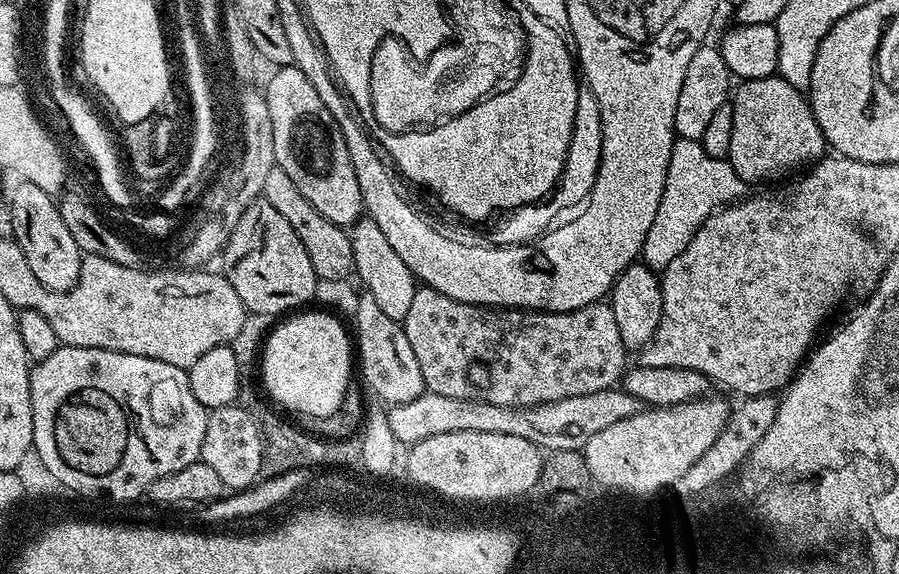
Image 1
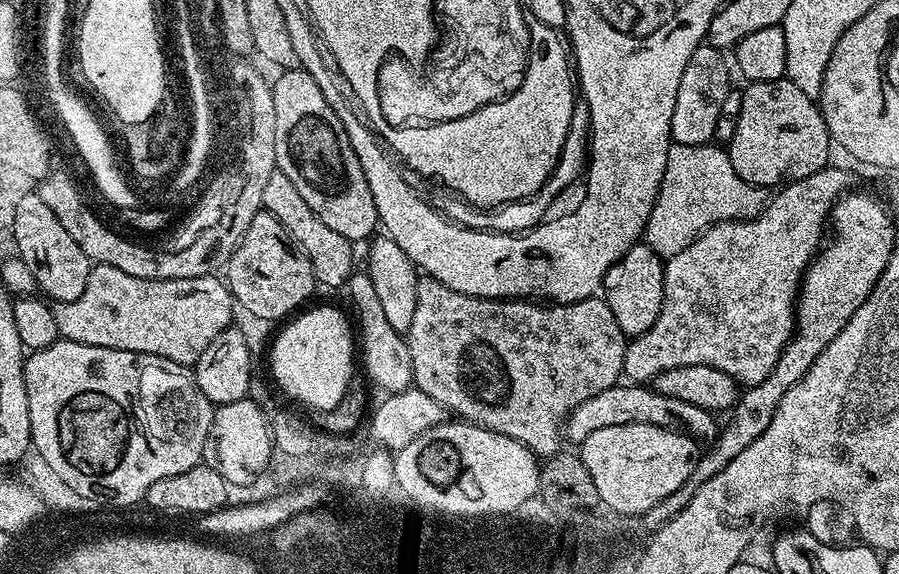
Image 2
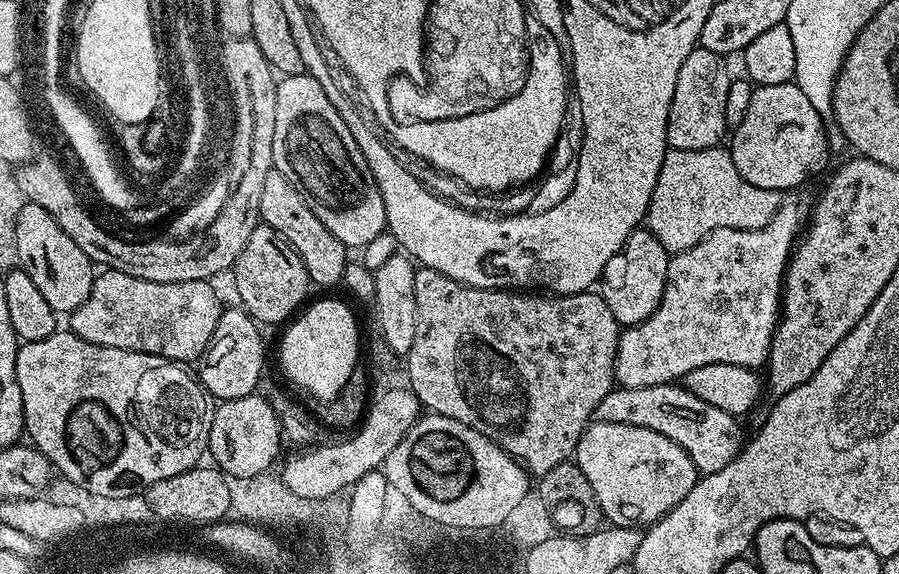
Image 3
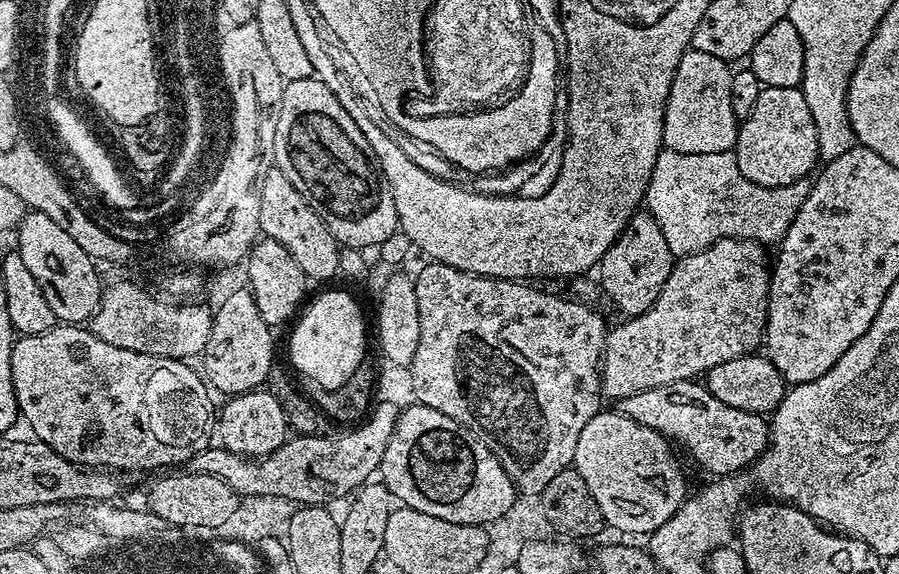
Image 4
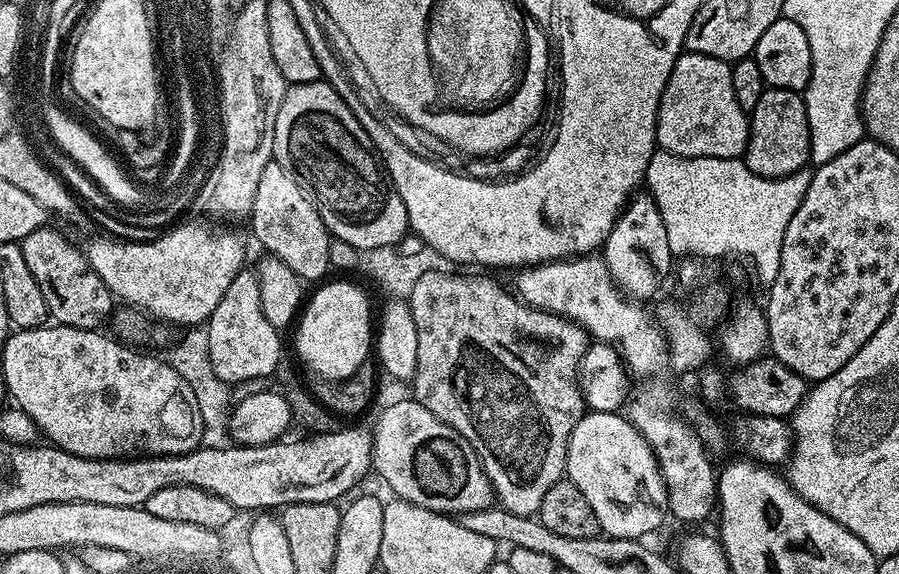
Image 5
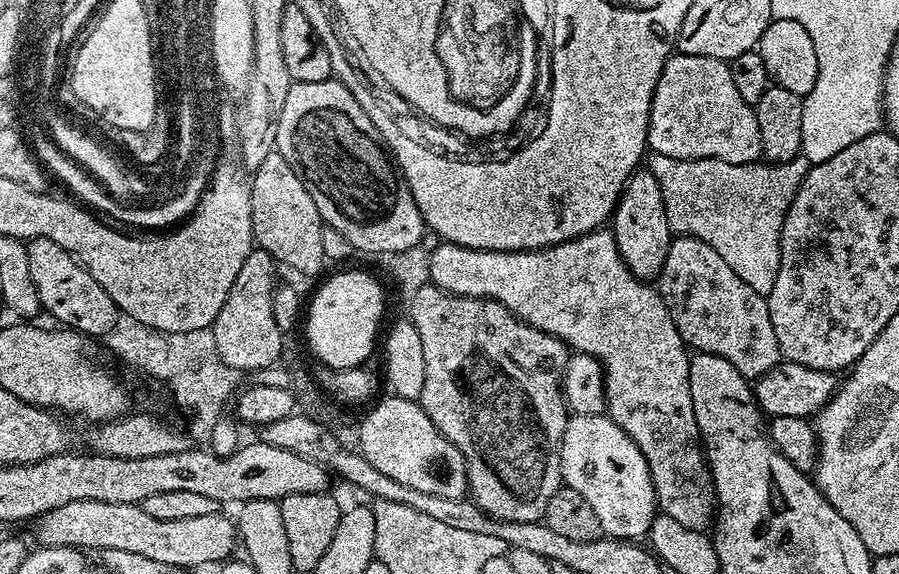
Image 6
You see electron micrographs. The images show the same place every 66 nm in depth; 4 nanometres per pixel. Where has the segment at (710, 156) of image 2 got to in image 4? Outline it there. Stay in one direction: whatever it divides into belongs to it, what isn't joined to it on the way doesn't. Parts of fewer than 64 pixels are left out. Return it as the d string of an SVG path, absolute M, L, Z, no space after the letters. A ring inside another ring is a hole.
M663 147L658 162L654 162L644 204L662 229L673 257L679 258L706 250L722 238L779 245L811 189L812 180L808 178L790 182L785 188L758 186L738 170L732 152L678 154Z

